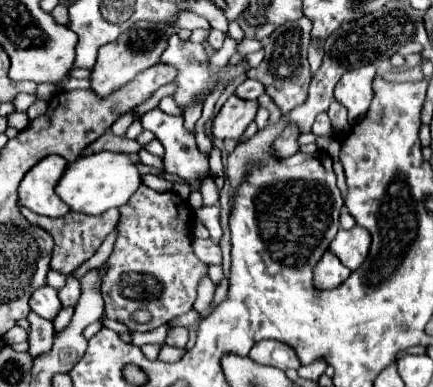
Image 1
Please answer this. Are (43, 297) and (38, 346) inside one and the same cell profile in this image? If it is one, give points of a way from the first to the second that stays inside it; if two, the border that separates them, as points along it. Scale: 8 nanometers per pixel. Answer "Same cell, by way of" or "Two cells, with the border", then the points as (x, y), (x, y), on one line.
Two cells, with the border (31, 311), (36, 312), (38, 316), (41, 316), (46, 320), (53, 321)

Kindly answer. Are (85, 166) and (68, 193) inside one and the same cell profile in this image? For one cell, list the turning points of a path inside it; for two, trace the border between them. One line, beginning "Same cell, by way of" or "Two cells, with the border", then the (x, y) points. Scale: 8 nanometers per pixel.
Same cell, by way of (75, 180)

